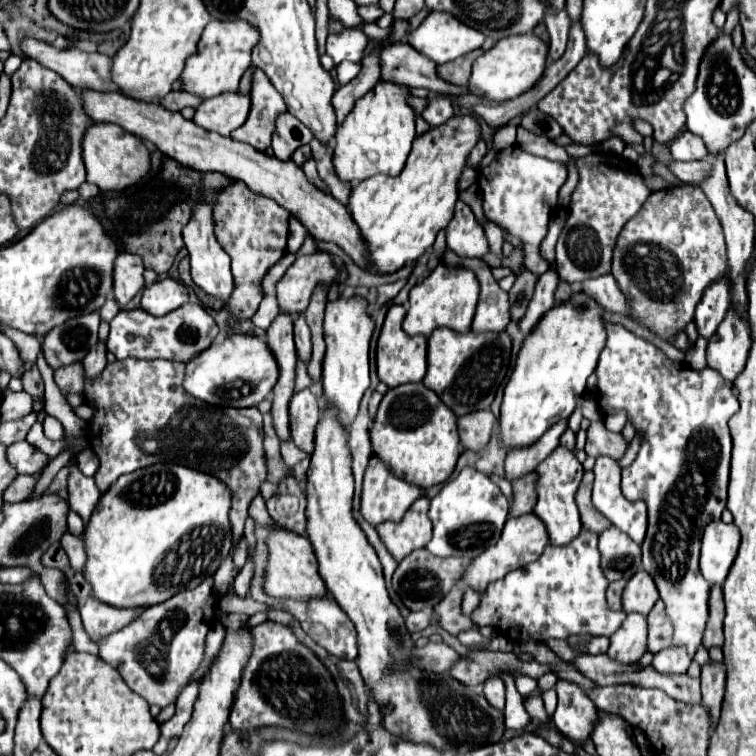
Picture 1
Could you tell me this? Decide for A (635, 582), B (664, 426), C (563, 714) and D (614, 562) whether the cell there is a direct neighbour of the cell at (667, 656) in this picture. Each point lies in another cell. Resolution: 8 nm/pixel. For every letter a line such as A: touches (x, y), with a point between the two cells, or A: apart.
A: apart
B: touches (685, 647)
C: apart
D: apart

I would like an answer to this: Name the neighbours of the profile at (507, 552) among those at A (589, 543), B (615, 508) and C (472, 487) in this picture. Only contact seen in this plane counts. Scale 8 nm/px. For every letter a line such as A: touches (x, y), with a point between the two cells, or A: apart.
A: touches (514, 569)
B: apart
C: touches (495, 542)

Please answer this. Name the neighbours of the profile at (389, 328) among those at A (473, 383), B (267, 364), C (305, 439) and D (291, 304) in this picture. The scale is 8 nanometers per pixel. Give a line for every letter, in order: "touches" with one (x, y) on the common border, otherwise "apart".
A: touches (425, 360)
B: apart
C: apart
D: apart

